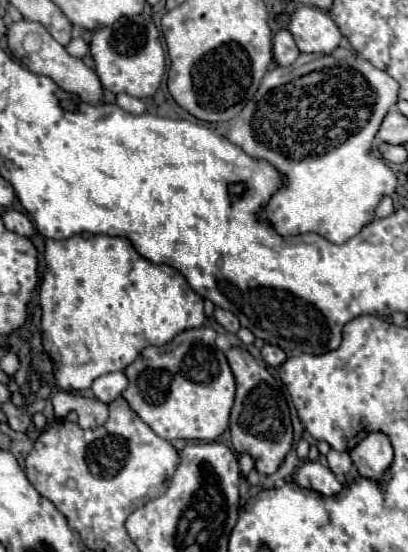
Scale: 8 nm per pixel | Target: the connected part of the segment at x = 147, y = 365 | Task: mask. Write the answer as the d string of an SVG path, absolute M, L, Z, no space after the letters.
M196 328L196 330L184 330L182 332L182 344L178 344L176 348L156 348L156 346L148 346L144 348L144 352L140 354L138 360L134 360L126 370L124 370L126 378L128 378L128 388L122 392L122 398L128 402L128 406L164 440L176 440L176 438L182 438L182 440L216 440L226 428L228 428L228 416L230 416L230 408L232 408L232 402L234 402L234 376L232 376L232 370L228 366L228 360L224 356L224 352L216 346L216 332L212 328Z

